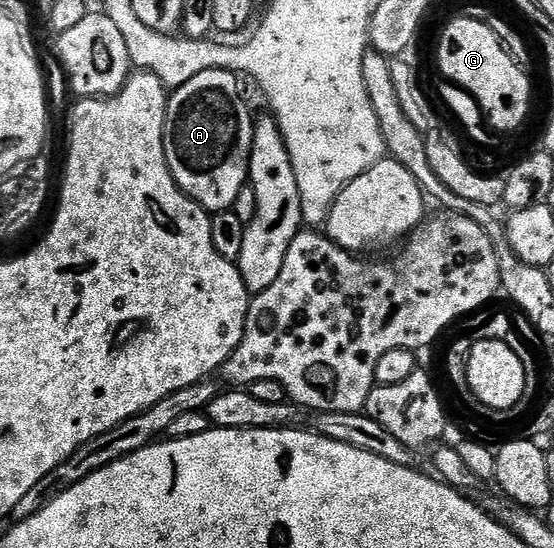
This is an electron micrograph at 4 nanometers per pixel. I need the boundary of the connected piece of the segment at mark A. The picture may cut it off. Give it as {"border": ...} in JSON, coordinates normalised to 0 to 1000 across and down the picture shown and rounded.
{"border":[[[403,126],[361,130],[354,144],[332,151],[332,159],[312,164],[300,186],[296,224],[296,276],[303,305],[325,343],[357,374],[381,391],[421,383],[428,358],[451,328],[451,285],[458,274],[460,208],[451,208],[437,170],[430,164],[431,142]]]}

